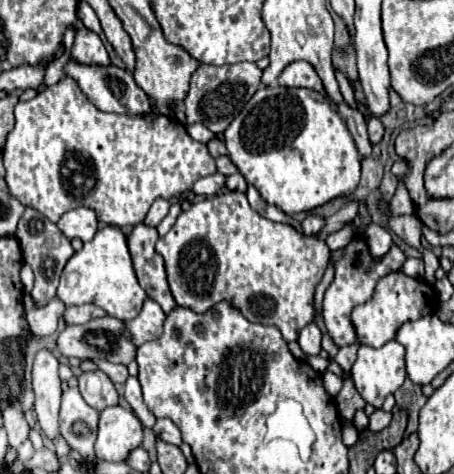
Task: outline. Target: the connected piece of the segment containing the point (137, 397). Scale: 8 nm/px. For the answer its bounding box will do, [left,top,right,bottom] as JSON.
[124,377,156,429]

